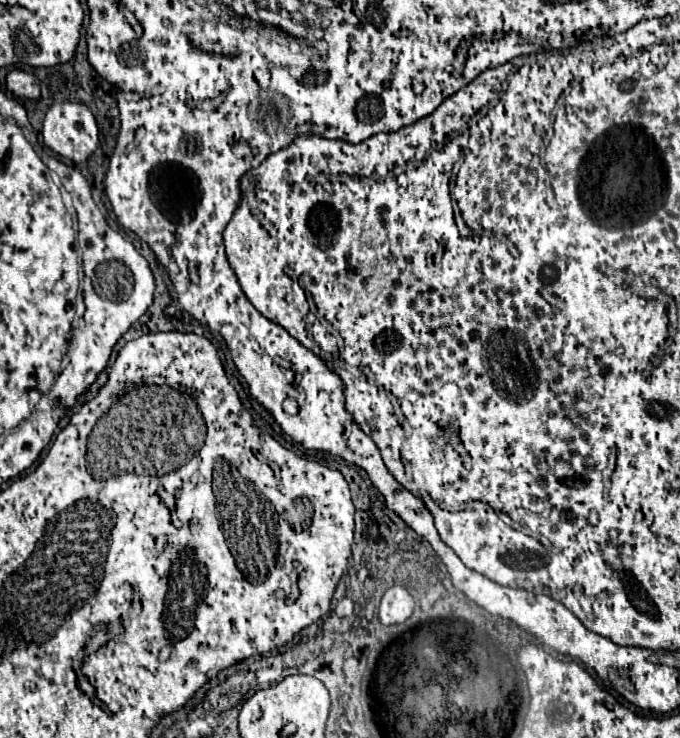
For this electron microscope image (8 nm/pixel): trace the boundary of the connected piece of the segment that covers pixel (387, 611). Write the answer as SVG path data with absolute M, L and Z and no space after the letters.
M392 586L382 596L378 616L380 616L382 624L390 626L390 624L406 622L412 616L412 612L414 612L414 598L412 598L412 594L406 588L402 588L402 586Z

